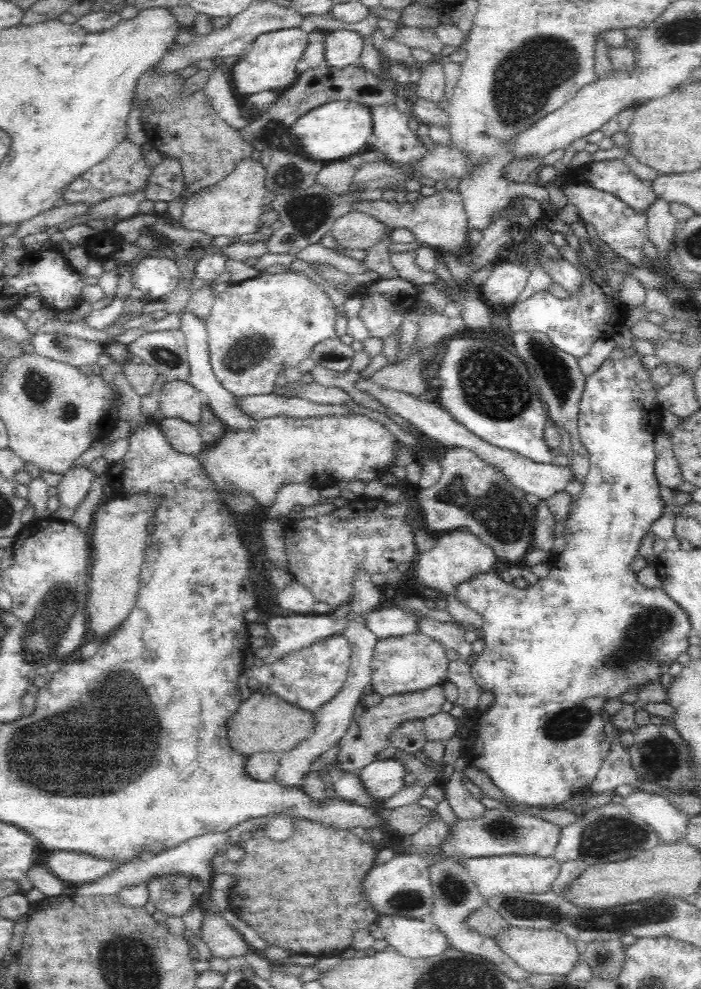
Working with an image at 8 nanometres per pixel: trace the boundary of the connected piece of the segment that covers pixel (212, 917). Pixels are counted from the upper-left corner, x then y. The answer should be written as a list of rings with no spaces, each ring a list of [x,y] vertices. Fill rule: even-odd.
[[[209,887],[207,890],[210,891],[210,896],[208,896],[208,906],[204,907],[202,940],[214,958],[227,960],[233,957],[245,957],[250,949],[249,944],[220,913],[229,906],[231,897],[229,889],[216,890]]]

